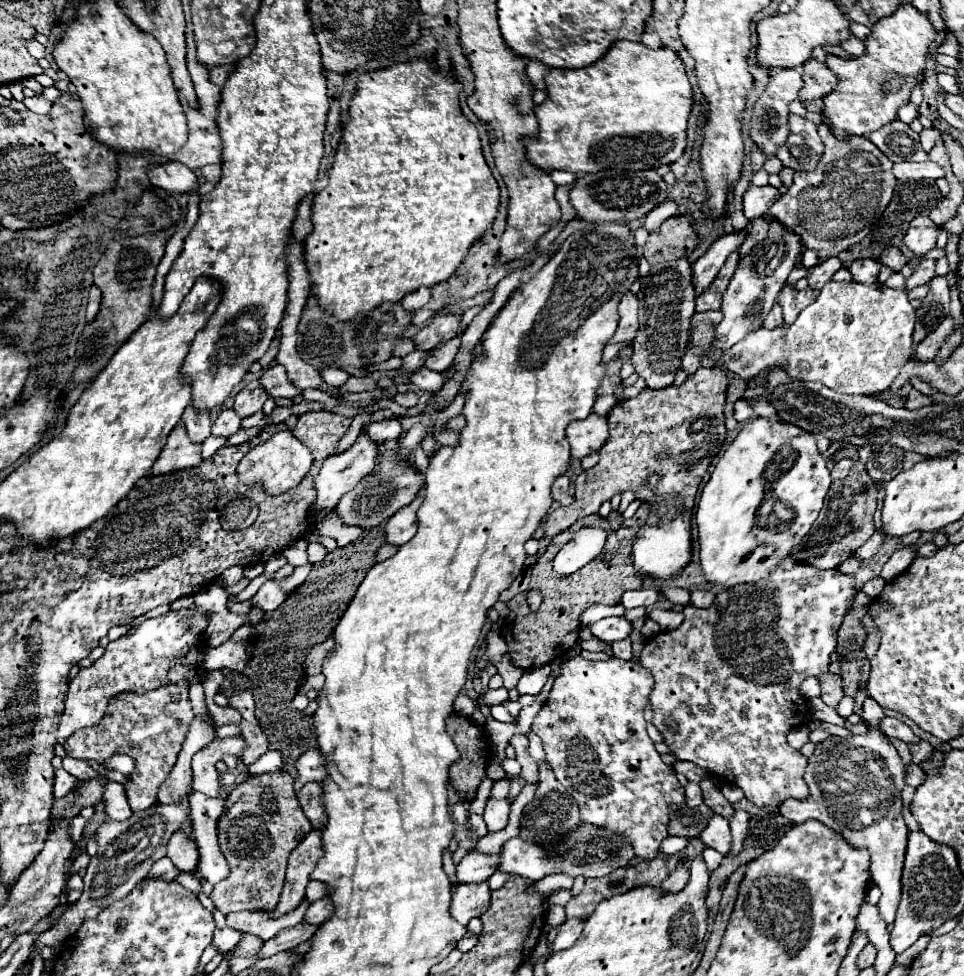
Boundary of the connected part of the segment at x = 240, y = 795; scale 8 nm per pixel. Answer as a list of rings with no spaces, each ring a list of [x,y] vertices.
[[[276,770],[270,774],[252,776],[252,780],[238,784],[226,798],[224,814],[218,818],[218,846],[230,866],[230,876],[214,886],[210,898],[222,914],[236,910],[272,910],[280,898],[284,886],[284,874],[288,864],[288,854],[296,848],[296,842],[308,834],[312,828],[310,820],[304,816],[296,796],[294,778],[286,770]]]

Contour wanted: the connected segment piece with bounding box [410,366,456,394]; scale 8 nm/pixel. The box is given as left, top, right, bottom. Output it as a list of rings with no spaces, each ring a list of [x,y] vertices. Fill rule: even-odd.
[[[448,366],[444,372],[436,372],[436,370],[428,370],[428,368],[420,368],[418,372],[412,374],[410,382],[418,388],[422,388],[424,392],[430,392],[430,394],[436,394],[440,392],[440,388],[444,386],[444,382],[456,372],[454,366]]]

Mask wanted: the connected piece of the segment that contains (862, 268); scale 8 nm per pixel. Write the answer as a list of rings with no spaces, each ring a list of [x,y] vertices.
[[[860,258],[860,260],[854,260],[848,266],[852,278],[856,282],[862,282],[862,284],[874,284],[876,278],[878,278],[880,268],[882,268],[880,260],[874,260],[874,258]]]

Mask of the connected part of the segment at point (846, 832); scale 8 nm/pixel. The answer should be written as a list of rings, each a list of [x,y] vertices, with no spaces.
[[[866,696],[862,719],[868,723],[868,734],[838,738],[828,736],[808,758],[804,780],[810,788],[806,800],[784,800],[780,814],[792,824],[810,818],[820,820],[828,828],[842,834],[852,846],[870,852],[872,884],[882,890],[878,912],[886,924],[894,922],[900,902],[900,876],[904,864],[904,846],[908,828],[902,820],[900,792],[904,788],[904,762],[896,748],[886,740],[879,724],[885,714],[878,702]]]

